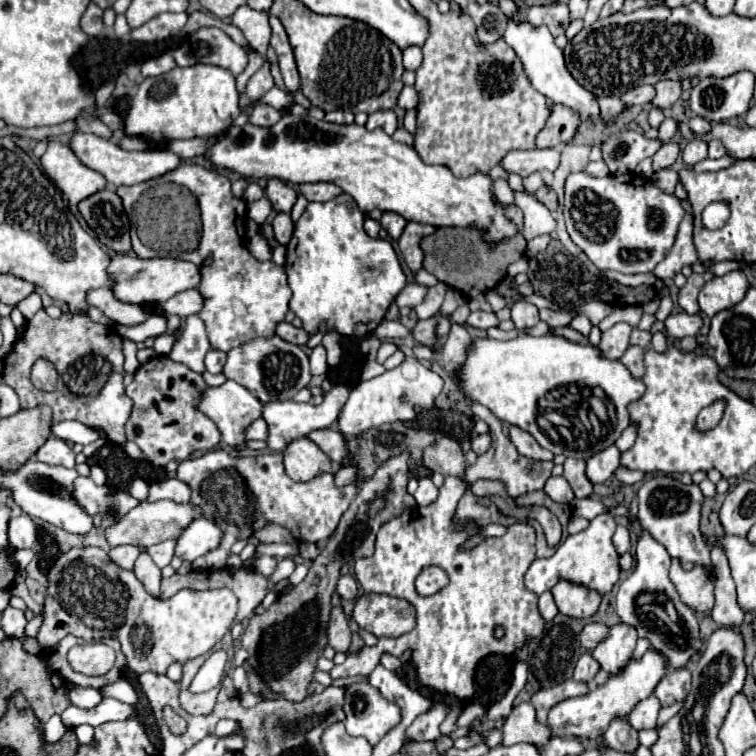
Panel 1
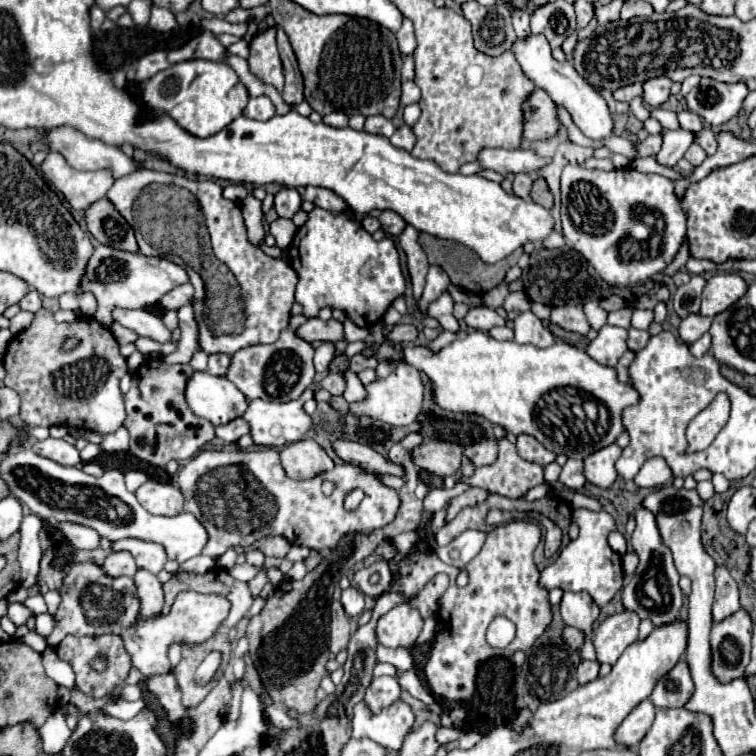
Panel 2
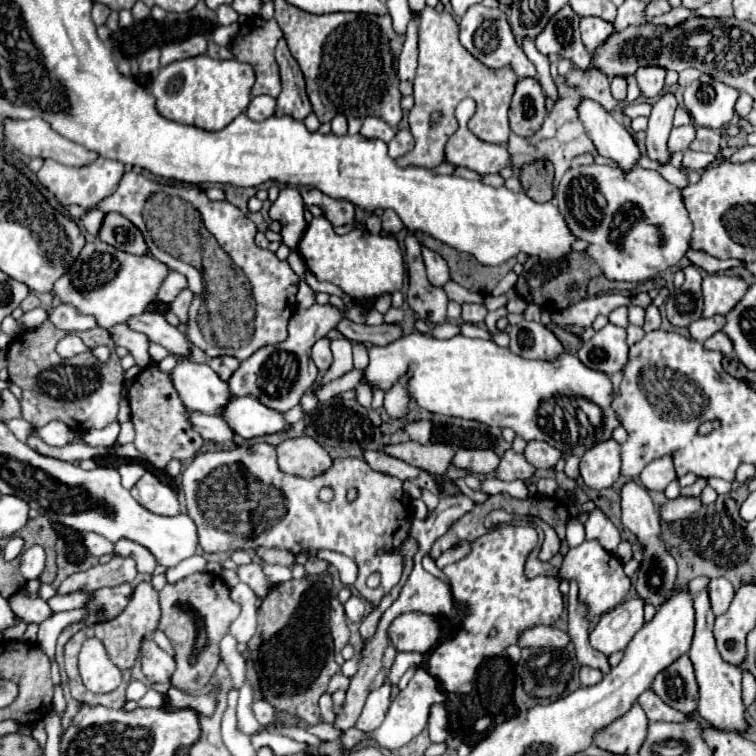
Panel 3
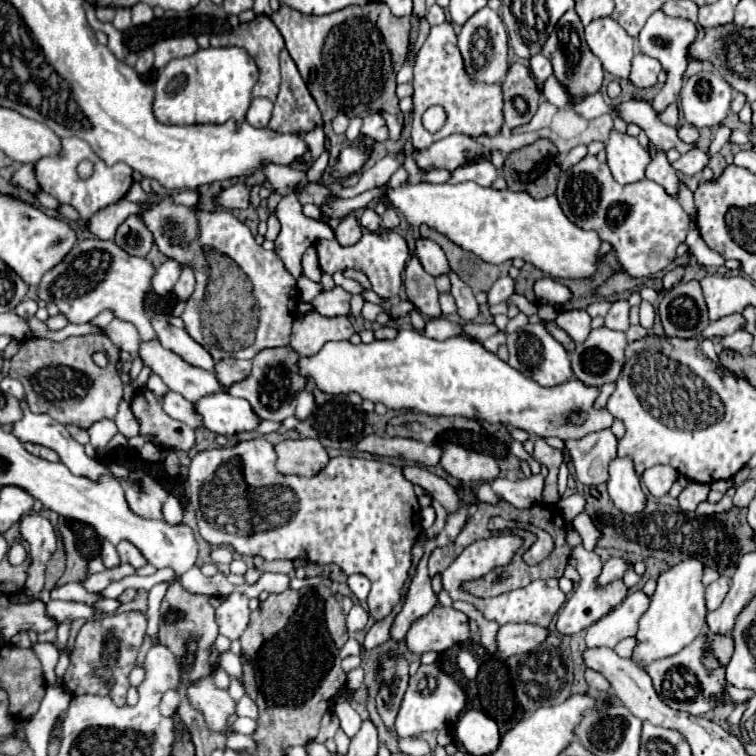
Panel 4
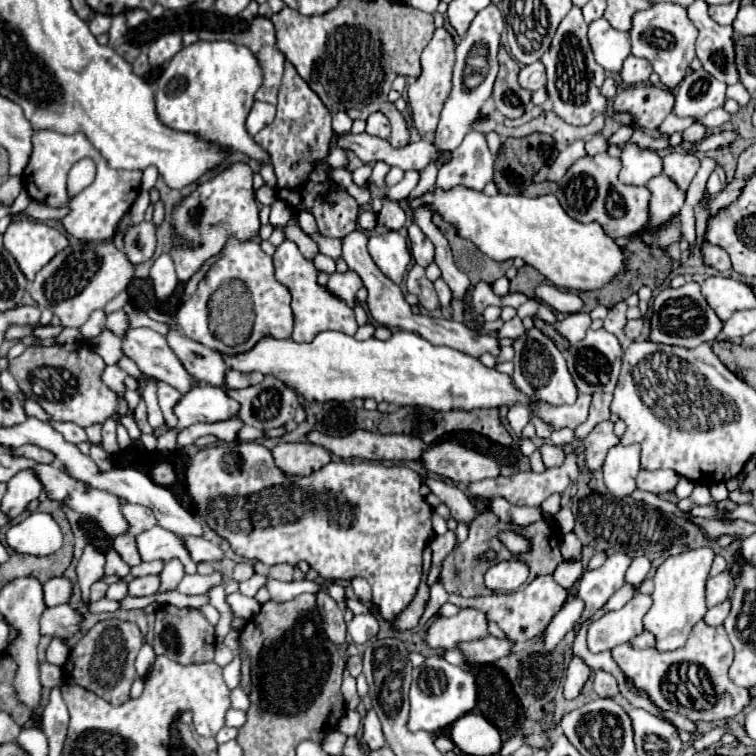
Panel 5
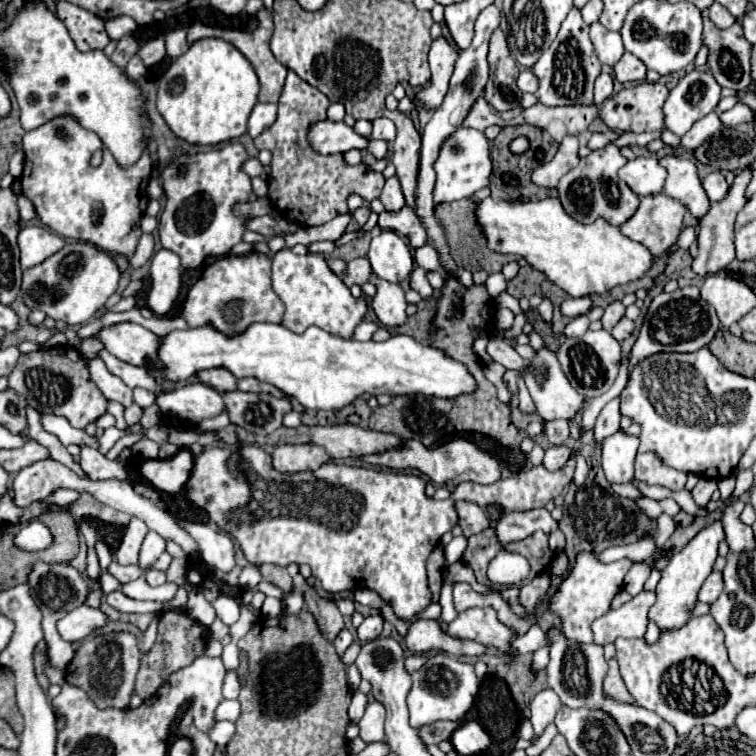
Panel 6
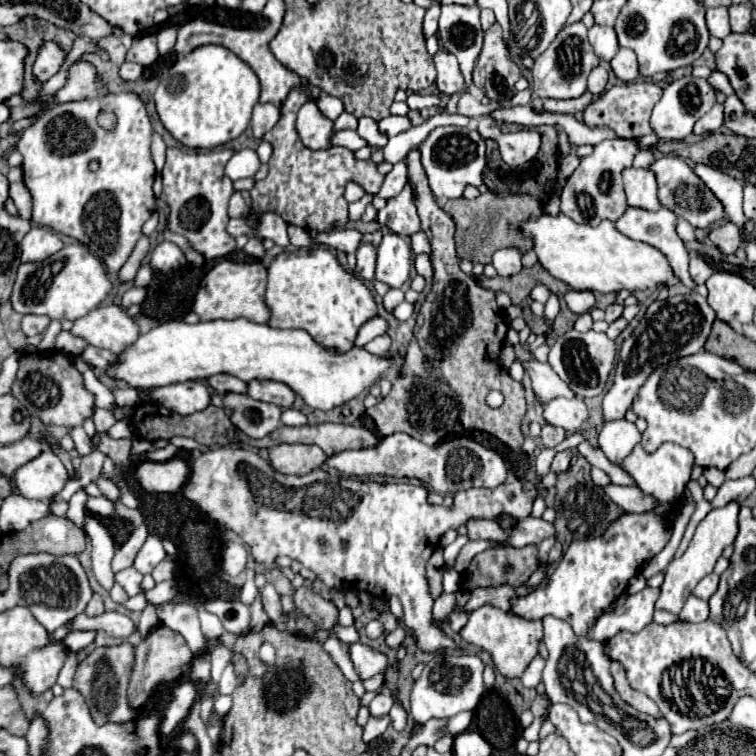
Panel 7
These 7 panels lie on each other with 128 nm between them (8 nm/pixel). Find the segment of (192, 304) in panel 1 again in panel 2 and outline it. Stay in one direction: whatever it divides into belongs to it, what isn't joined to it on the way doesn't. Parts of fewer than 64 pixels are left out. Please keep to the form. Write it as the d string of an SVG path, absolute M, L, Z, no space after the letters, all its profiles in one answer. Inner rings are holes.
M190 282L180 284L180 286L172 288L172 290L160 300L160 304L162 304L166 310L176 310L176 308L192 302L192 292L194 292L194 288L192 288Z

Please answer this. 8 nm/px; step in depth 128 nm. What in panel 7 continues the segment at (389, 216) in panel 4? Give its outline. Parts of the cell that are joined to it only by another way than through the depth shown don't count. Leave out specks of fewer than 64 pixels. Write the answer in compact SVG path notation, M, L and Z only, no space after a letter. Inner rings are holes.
M404 162L394 164L392 172L390 172L390 174L386 174L384 184L382 184L382 188L380 188L378 196L380 196L380 198L384 198L384 200L388 200L388 198L396 196L396 194L404 188L406 180L408 180L408 170L406 170L406 164L404 164Z

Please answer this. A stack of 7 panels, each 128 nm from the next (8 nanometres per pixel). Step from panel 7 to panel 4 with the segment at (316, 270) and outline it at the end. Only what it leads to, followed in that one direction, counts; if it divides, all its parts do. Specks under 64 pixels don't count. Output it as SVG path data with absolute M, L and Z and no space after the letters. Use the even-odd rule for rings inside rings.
M288 194L280 200L276 216L282 230L276 238L274 252L282 258L286 270L298 280L302 272L304 246L312 246L318 239L334 239L332 228L322 220L312 220L302 214L302 204L296 194ZM300 302L296 310L290 346L296 346L300 354L316 354L328 340L348 340L354 334L354 326L348 316L326 318L310 302Z

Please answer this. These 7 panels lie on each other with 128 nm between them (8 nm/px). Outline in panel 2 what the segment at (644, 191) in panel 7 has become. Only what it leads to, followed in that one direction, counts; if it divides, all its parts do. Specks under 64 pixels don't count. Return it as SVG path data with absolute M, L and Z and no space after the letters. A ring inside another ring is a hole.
M530 36L528 40L518 40L516 42L516 58L524 70L524 74L534 80L534 84L538 88L544 88L550 98L556 104L562 104L574 118L576 126L592 140L602 140L614 134L614 118L608 110L606 100L594 90L590 88L590 84L574 70L574 66L570 62L556 62L550 54L550 44L548 40L544 40L544 36Z

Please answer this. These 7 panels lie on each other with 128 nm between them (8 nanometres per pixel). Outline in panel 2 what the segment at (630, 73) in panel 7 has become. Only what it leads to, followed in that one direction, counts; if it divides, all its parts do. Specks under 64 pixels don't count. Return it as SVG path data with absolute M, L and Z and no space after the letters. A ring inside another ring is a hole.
M656 76L656 78L650 78L642 84L644 88L644 104L648 104L650 108L656 108L660 104L664 104L670 96L670 86L672 86L672 80L666 78L666 76Z

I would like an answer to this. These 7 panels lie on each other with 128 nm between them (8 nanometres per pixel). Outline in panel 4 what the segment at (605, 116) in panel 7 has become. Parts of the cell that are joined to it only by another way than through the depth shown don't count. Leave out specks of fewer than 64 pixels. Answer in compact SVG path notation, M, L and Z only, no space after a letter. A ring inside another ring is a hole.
M670 104L670 106L668 106L664 112L660 112L658 116L660 116L660 120L662 120L664 124L676 126L676 122L678 122L678 106L676 106L676 104Z

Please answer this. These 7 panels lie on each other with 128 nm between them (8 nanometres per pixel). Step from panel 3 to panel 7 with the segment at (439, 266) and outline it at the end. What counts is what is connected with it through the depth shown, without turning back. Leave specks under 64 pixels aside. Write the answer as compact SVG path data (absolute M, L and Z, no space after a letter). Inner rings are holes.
M406 182L404 190L396 198L390 198L388 204L378 212L378 222L388 226L398 236L410 236L420 230L420 218L416 212L410 182Z

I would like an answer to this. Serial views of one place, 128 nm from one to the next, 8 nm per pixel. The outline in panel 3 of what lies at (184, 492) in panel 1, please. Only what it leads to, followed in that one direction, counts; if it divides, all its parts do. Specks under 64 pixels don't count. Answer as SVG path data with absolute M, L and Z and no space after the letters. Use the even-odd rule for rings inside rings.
M146 472L134 486L132 486L132 496L134 500L144 506L152 514L162 514L162 516L176 516L180 514L180 504L176 498L176 492L162 484L154 474Z

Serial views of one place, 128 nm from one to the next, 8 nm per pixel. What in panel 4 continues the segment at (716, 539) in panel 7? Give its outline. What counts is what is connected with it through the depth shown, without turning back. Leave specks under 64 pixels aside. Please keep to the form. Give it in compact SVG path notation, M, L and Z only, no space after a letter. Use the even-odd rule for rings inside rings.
M686 558L672 568L666 568L658 576L658 588L652 596L650 608L640 618L640 630L636 634L638 646L634 650L632 660L640 666L650 664L652 660L672 656L688 646L704 628L706 616L706 602L704 602L704 584L702 584L704 564L698 558Z

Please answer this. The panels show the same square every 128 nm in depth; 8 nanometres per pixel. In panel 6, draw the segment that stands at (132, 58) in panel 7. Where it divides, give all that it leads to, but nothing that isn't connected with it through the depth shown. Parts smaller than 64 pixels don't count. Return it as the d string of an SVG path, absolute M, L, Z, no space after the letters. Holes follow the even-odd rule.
M158 36L158 38L154 38L154 40L144 42L144 44L140 46L140 50L138 50L138 56L142 58L142 62L144 62L146 66L158 64L158 62L166 56L166 50L164 50L164 38Z

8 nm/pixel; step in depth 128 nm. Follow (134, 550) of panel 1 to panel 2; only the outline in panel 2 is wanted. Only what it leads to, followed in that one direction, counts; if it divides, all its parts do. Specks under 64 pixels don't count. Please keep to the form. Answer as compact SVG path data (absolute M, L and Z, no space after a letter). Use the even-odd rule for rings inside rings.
M112 552L106 558L106 562L102 564L102 570L112 578L118 578L118 576L130 576L132 578L138 572L138 566L132 560L130 552Z

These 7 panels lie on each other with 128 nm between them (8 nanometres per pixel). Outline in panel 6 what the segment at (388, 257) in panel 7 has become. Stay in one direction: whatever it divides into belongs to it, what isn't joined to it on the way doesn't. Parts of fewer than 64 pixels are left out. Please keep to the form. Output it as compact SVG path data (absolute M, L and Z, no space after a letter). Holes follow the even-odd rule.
M382 230L380 236L372 238L368 260L374 274L392 284L400 284L404 278L410 276L414 268L410 248L392 230Z

